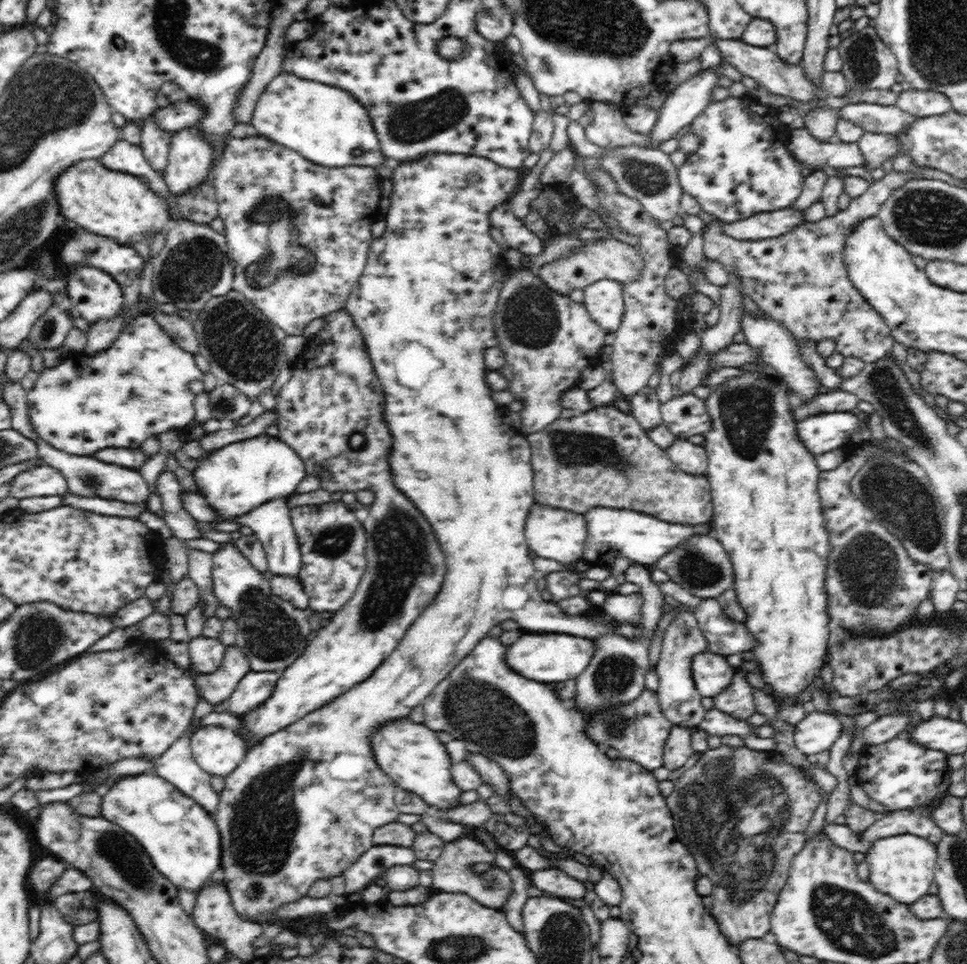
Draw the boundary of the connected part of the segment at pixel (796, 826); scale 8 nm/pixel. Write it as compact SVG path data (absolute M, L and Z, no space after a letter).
M722 745L715 749L709 748L700 756L700 759L693 767L686 770L682 776L674 781L673 791L670 796L665 797L669 811L673 816L673 827L677 832L679 840L683 841L690 849L694 860L697 863L699 876L707 876L713 882L714 888L711 892L713 908L710 909L709 912L712 913L722 934L730 941L732 946L738 947L740 943L743 943L748 939L770 938L771 916L774 904L776 904L778 894L780 894L782 888L784 888L786 884L786 880L788 880L792 859L805 845L806 828L808 828L808 824L810 824L810 820L812 820L814 811L818 808L820 802L822 802L821 794L822 791L816 788L812 781L806 779L804 772L785 762L784 757L775 750L764 752L752 750L746 746L737 749L728 747L727 745Z

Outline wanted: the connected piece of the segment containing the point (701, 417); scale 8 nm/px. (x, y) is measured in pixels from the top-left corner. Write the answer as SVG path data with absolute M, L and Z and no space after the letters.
M696 395L677 396L660 404L663 424L674 433L678 439L687 439L694 434L704 435L710 430L712 417L706 409L704 399Z

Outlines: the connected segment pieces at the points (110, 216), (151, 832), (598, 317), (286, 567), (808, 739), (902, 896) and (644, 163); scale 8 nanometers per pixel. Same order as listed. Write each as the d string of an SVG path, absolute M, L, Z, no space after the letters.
M86 158L68 166L54 180L54 191L64 224L74 222L78 228L86 228L122 246L130 245L132 236L162 232L170 220L168 203L154 193L151 185L142 182L140 177L108 170L100 159Z
M153 771L126 775L118 778L103 792L100 814L106 820L121 826L129 832L145 848L151 858L151 863L176 888L186 888L198 894L200 888L210 884L222 884L225 887L226 879L220 868L220 831L212 815L198 804L193 798L187 797L171 782L164 780Z
M598 280L598 282L587 286L583 290L583 305L588 314L599 324L601 329L606 332L616 332L621 323L625 306L623 301L623 285L614 280Z
M281 497L269 500L265 504L258 506L255 510L234 518L232 523L240 523L252 529L258 541L263 545L268 560L268 570L278 576L298 577L300 566L302 566L302 554L297 540L295 529L291 522L291 510L288 507L291 497Z
M810 709L795 726L795 746L804 755L829 751L843 732L839 716Z
M898 834L870 844L865 861L869 868L869 882L874 888L898 902L909 905L921 896L928 895L937 861L937 846L921 836Z
M621 147L620 149L604 149L606 154L599 160L599 165L610 173L620 193L638 199L646 213L656 219L667 231L673 226L672 220L681 216L681 196L684 193L676 173L677 168L658 148Z

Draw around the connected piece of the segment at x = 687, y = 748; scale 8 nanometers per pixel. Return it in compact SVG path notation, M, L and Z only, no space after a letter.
M676 726L670 728L670 734L666 740L663 752L663 766L668 770L682 768L688 759L695 753L692 749L692 733L695 728L692 726Z

